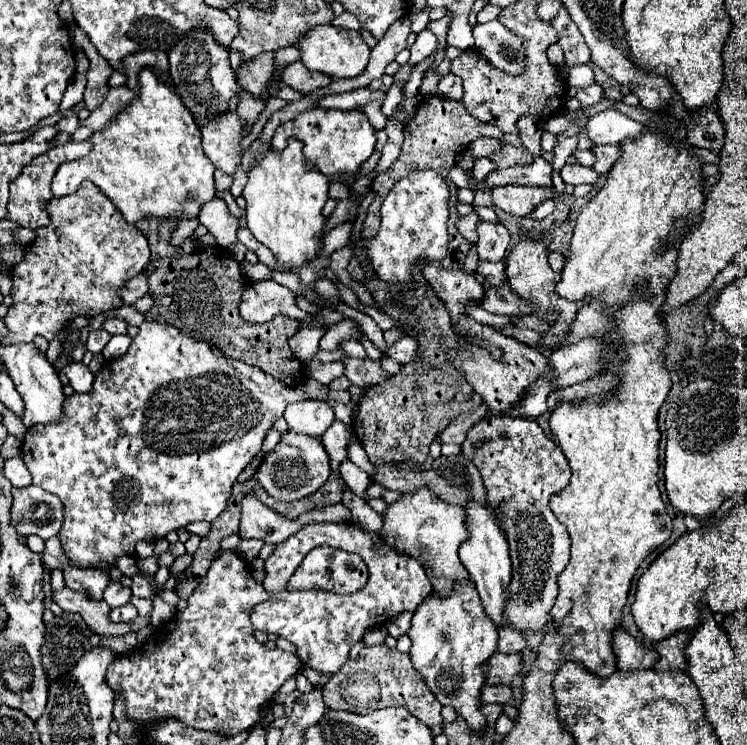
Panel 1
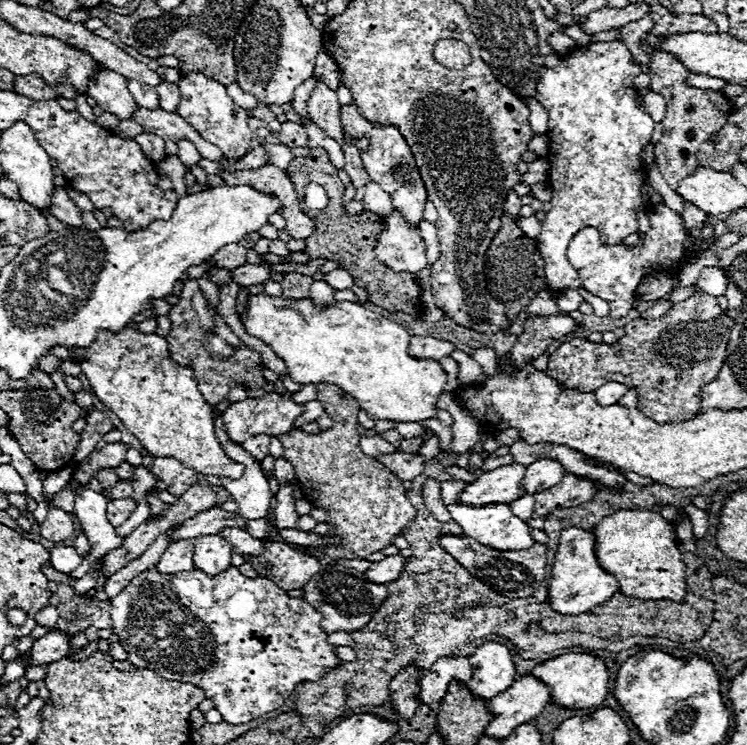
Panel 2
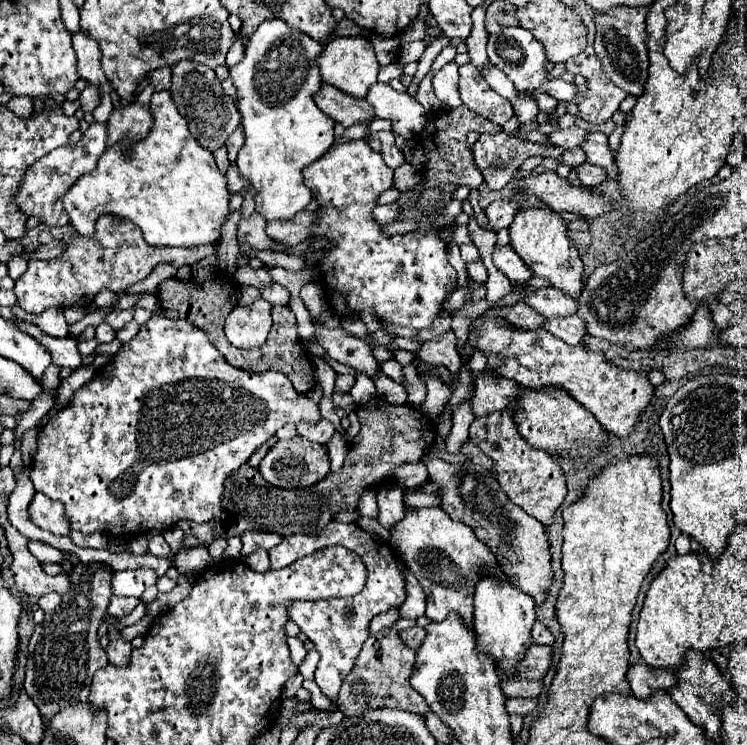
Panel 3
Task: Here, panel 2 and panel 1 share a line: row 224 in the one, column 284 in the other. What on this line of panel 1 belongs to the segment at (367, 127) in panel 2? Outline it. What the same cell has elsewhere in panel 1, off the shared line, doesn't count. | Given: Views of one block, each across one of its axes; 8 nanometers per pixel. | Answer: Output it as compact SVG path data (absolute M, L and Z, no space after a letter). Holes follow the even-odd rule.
M306 400L290 404L284 412L284 418L290 430L320 438L326 428L334 422L334 410L320 400Z

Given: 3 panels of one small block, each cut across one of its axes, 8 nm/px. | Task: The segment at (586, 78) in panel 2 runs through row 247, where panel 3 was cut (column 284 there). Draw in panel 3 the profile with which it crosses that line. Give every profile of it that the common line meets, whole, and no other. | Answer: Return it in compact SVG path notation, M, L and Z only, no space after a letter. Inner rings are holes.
M328 522L324 528L324 534L290 534L288 538L282 538L278 546L274 546L270 554L270 568L286 568L292 562L296 562L300 556L306 556L310 552L316 552L324 546L344 546L344 548L356 548L356 554L364 560L364 564L370 564L370 578L366 580L366 586L360 594L352 598L330 598L320 602L292 602L288 606L288 618L298 624L298 628L308 636L308 640L314 644L314 648L320 652L320 662L316 668L316 684L320 686L322 694L332 698L336 702L338 690L346 674L352 670L354 660L362 648L362 644L368 638L368 624L376 614L388 612L390 608L398 608L406 600L406 582L404 582L404 564L396 558L388 542L374 540L366 530L362 530L358 524L342 524L342 522Z

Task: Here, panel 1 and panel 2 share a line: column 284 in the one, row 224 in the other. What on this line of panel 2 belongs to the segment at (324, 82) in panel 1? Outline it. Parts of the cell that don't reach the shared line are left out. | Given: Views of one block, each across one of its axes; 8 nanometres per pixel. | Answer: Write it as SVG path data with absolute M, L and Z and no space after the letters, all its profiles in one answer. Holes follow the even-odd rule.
M54 188L52 194L52 206L50 206L52 216L56 216L60 222L68 224L68 226L84 226L82 224L82 210L70 200L70 196L66 194L64 188Z

